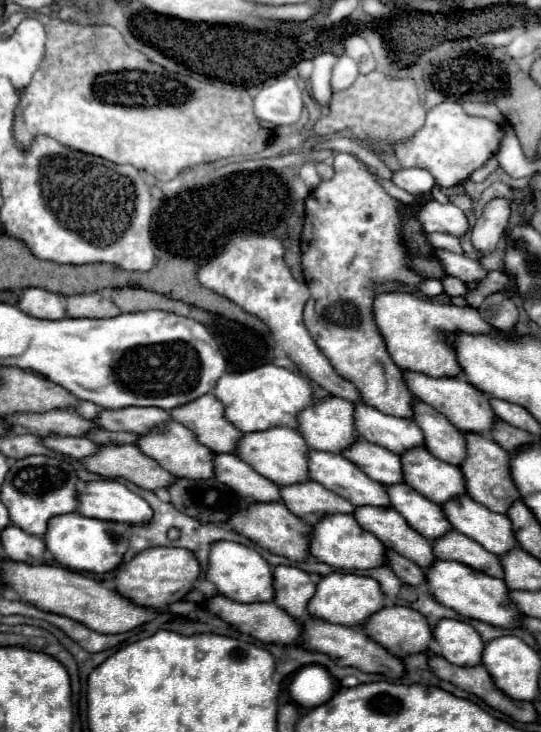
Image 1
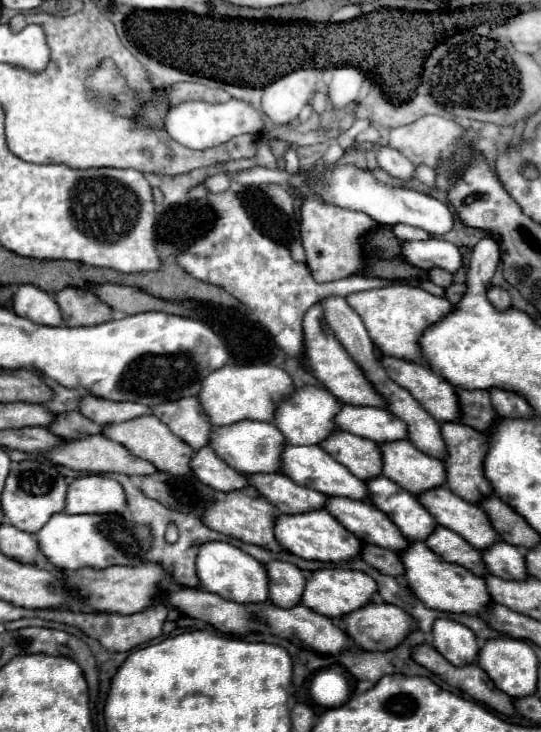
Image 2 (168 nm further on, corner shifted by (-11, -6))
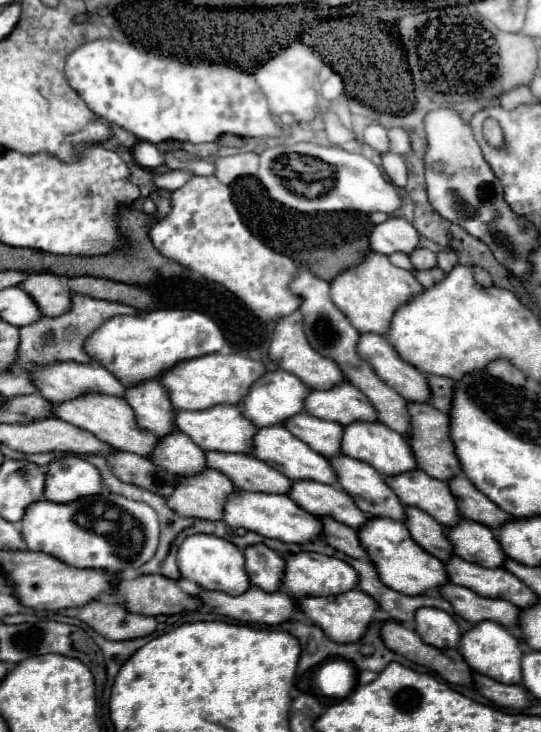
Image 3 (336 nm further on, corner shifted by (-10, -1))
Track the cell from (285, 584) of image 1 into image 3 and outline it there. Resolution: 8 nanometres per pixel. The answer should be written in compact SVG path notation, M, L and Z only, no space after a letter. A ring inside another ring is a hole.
M262 543L246 547L244 557L252 585L266 593L276 593L282 585L282 569L286 569L284 559Z

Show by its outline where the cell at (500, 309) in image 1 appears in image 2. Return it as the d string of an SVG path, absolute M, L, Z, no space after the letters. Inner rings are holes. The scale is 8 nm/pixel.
M489 286L489 288L487 288L487 298L489 298L489 302L491 302L495 308L499 308L499 310L505 310L507 306L511 306L511 298L509 298L507 290L503 290L503 288Z

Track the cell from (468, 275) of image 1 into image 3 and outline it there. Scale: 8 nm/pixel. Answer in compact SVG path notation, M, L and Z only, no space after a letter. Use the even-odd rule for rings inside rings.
M394 217L376 225L370 233L370 247L376 253L392 255L396 251L410 255L420 247L420 233L406 219Z

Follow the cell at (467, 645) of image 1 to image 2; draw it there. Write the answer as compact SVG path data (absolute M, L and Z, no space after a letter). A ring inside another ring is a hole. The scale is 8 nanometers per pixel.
M437 618L433 622L433 648L455 666L473 664L475 650L479 650L475 634L449 618Z

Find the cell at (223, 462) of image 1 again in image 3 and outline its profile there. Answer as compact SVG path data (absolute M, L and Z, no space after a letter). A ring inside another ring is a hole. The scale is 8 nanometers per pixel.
M172 433L160 437L158 447L154 449L152 461L176 475L198 475L208 469L206 453L186 437L186 433Z

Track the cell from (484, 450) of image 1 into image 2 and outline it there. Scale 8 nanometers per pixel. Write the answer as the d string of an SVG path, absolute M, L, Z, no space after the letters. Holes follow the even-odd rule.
M443 422L441 436L447 446L447 458L443 460L443 464L445 464L445 472L447 472L449 490L473 504L479 502L479 498L483 498L483 494L493 494L491 484L483 476L483 458L487 452L487 438L479 430L465 426L461 422Z

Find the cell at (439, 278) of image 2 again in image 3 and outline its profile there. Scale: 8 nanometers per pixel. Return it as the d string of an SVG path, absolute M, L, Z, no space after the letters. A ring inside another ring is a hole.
M416 249L412 255L410 255L412 263L416 269L432 269L438 265L438 259L436 259L436 253L428 251L428 249Z

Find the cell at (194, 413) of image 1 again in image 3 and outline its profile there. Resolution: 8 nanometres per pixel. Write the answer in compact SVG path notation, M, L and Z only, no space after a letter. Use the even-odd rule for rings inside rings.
M146 381L142 385L128 387L126 401L132 405L140 427L158 437L178 431L174 429L174 405L170 401L170 393L166 393L166 387L160 385L160 381Z

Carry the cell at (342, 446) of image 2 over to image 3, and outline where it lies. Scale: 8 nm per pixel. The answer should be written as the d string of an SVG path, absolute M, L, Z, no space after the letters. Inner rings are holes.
M300 413L284 423L286 429L290 429L292 435L306 441L316 453L332 459L336 455L342 455L342 433L344 427L340 423L324 421L308 413Z

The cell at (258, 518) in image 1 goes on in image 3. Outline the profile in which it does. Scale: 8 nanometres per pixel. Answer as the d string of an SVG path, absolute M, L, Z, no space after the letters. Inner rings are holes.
M206 469L202 475L184 477L168 497L168 505L180 517L222 521L222 501L238 489L224 473Z

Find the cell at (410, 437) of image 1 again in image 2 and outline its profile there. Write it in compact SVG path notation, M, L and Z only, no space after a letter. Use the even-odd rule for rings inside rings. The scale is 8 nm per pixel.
M343 404L335 414L335 426L377 444L403 438L403 422L399 422L399 418L391 418L387 410L373 406Z

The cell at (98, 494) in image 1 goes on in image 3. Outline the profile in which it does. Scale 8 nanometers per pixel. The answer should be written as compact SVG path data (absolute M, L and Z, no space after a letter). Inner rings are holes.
M66 455L46 467L44 499L54 503L70 503L78 497L90 497L104 491L98 469L78 455Z

